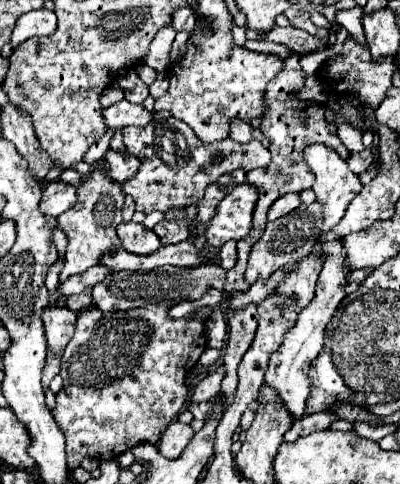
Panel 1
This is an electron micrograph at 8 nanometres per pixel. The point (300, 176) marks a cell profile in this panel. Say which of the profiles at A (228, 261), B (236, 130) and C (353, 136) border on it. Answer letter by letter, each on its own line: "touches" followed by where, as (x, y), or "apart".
A: touches (236, 258)
B: touches (265, 135)
C: touches (341, 140)

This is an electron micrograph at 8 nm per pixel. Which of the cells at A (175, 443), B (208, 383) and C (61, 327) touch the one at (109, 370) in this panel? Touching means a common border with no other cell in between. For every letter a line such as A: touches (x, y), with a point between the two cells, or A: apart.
A: touches (164, 430)
B: touches (190, 393)
C: touches (67, 344)

